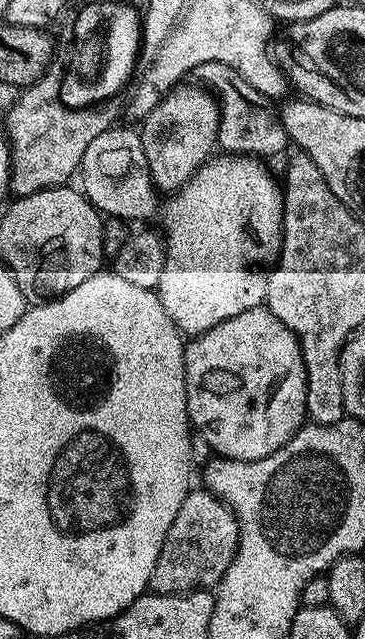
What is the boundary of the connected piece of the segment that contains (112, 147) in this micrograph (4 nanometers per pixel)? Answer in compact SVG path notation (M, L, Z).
M111 126L87 146L79 169L80 187L98 212L109 218L133 222L141 212L141 199L149 200L155 193L148 171L138 129Z

